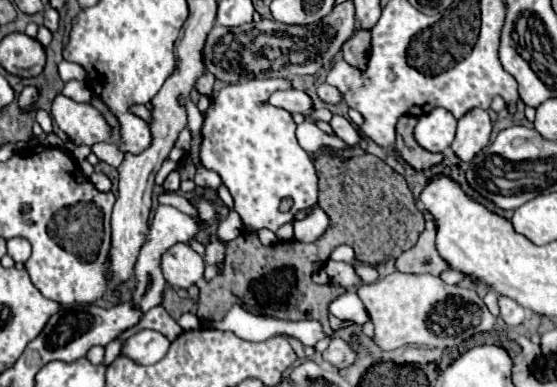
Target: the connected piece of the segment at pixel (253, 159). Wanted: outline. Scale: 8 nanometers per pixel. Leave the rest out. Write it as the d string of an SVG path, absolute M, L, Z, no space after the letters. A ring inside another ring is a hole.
M250 79L244 83L226 85L224 89L220 89L220 93L214 99L210 99L210 107L204 115L204 123L200 129L200 137L202 137L200 153L198 153L200 165L220 175L224 187L234 197L236 211L244 219L244 225L250 225L254 229L266 227L270 231L278 231L278 227L294 219L296 211L308 209L318 201L318 177L314 171L314 163L310 155L296 141L296 135L294 135L296 123L292 115L286 109L274 107L266 101L274 91L290 89L290 87L292 87L290 79L264 79L264 81ZM282 197L294 199L290 213L280 213L278 205Z

